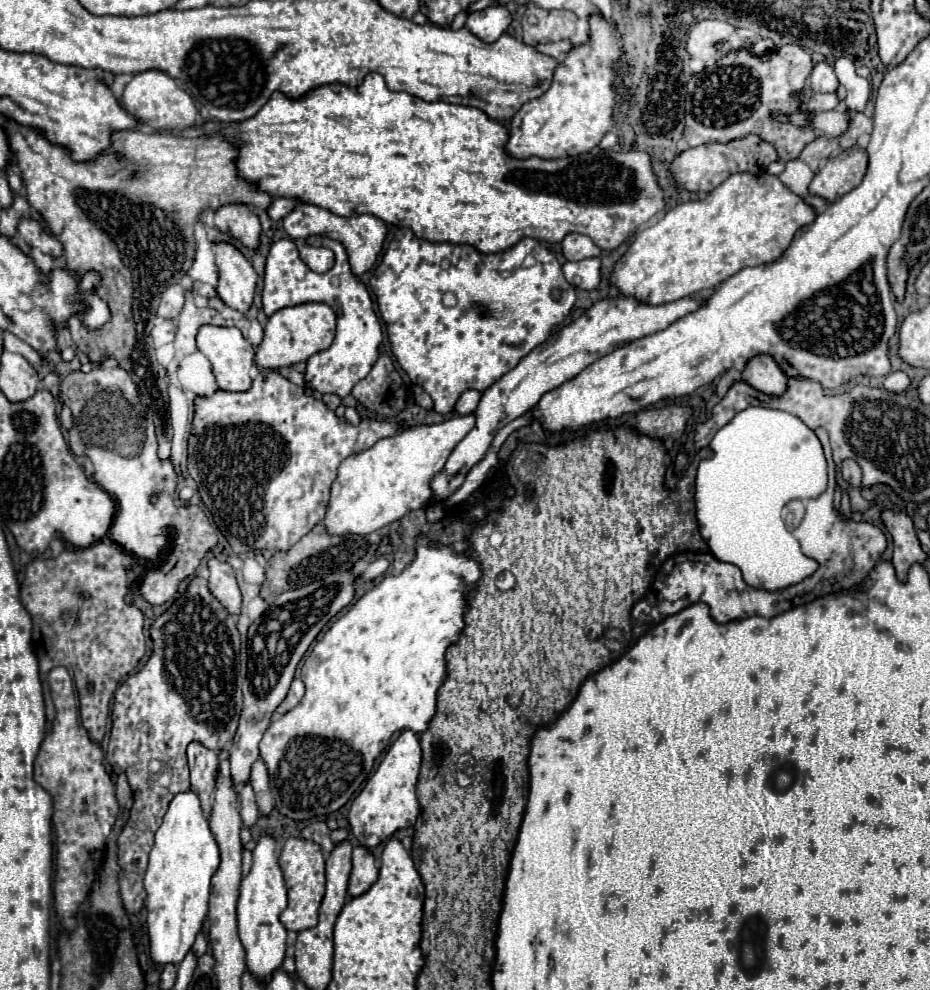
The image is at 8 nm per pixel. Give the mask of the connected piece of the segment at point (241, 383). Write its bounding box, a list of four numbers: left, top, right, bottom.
[196,325,254,391]

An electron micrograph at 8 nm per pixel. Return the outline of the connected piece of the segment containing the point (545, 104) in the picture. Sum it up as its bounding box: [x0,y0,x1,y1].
[504,15,622,159]

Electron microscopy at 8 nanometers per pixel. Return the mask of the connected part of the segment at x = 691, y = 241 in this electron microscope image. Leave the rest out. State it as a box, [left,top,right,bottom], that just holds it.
[608,173,816,305]

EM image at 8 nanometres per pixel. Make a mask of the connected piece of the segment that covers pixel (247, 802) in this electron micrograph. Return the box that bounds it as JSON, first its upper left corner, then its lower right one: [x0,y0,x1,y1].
[240,783,258,827]

